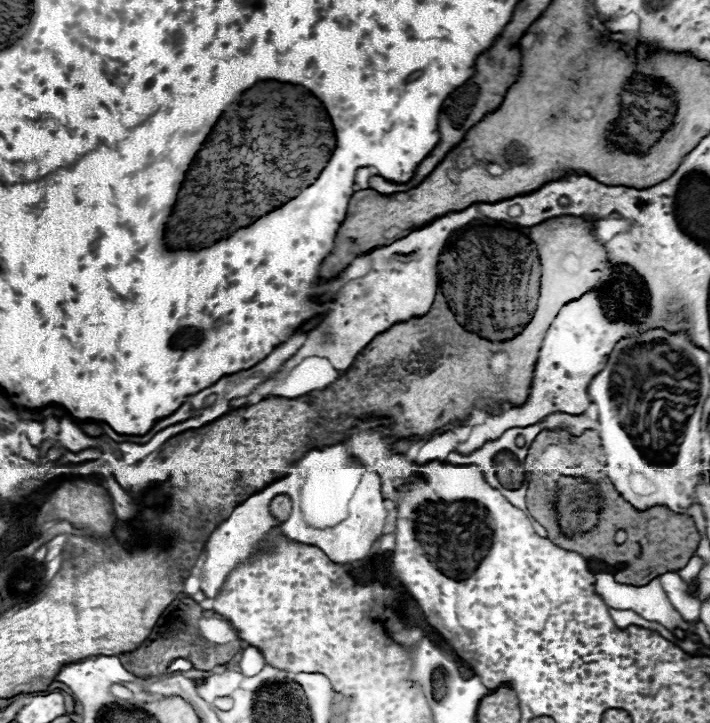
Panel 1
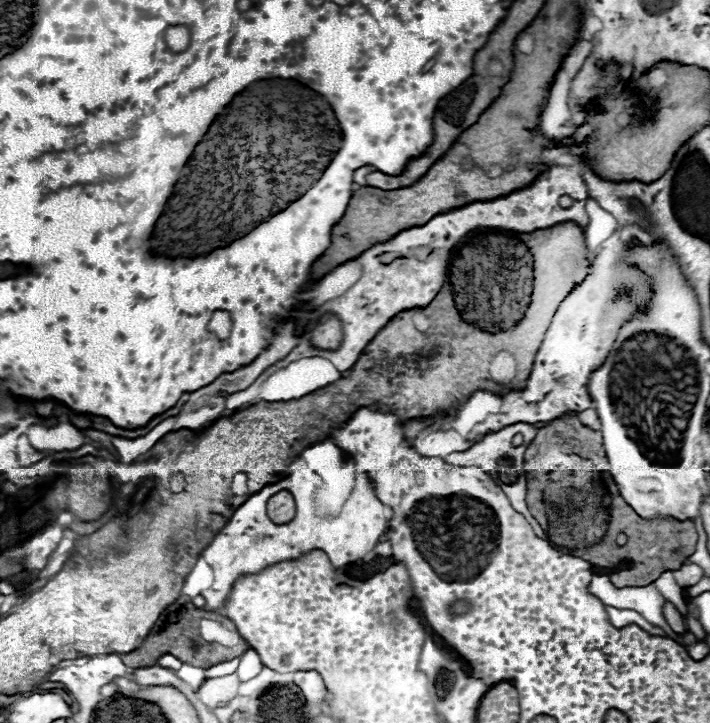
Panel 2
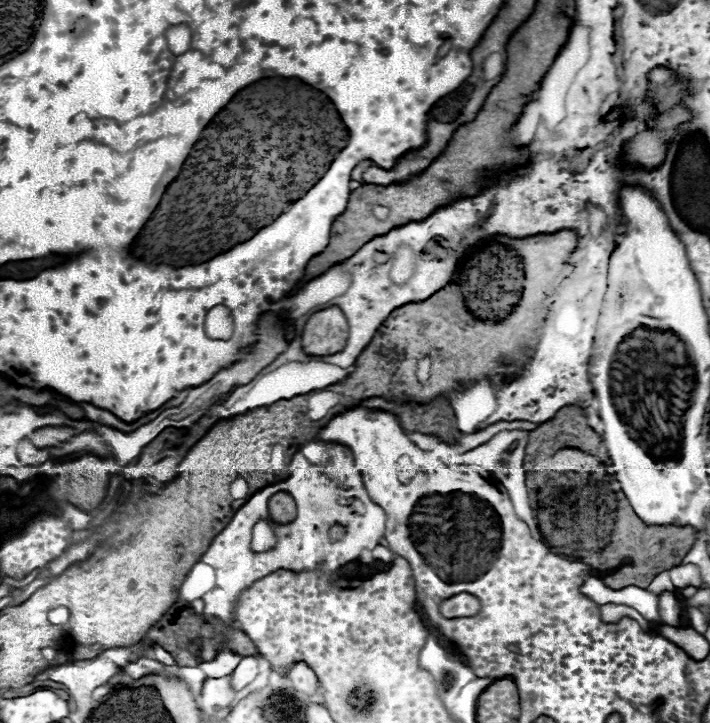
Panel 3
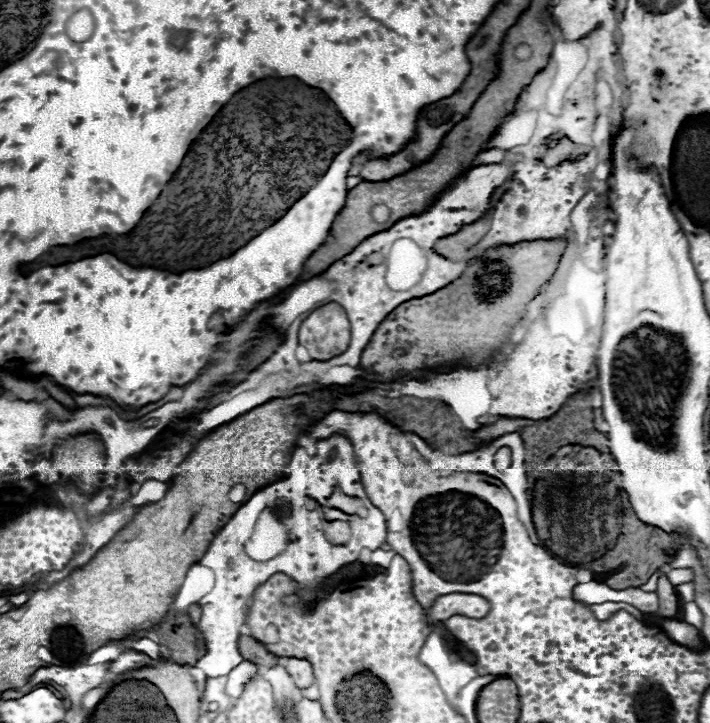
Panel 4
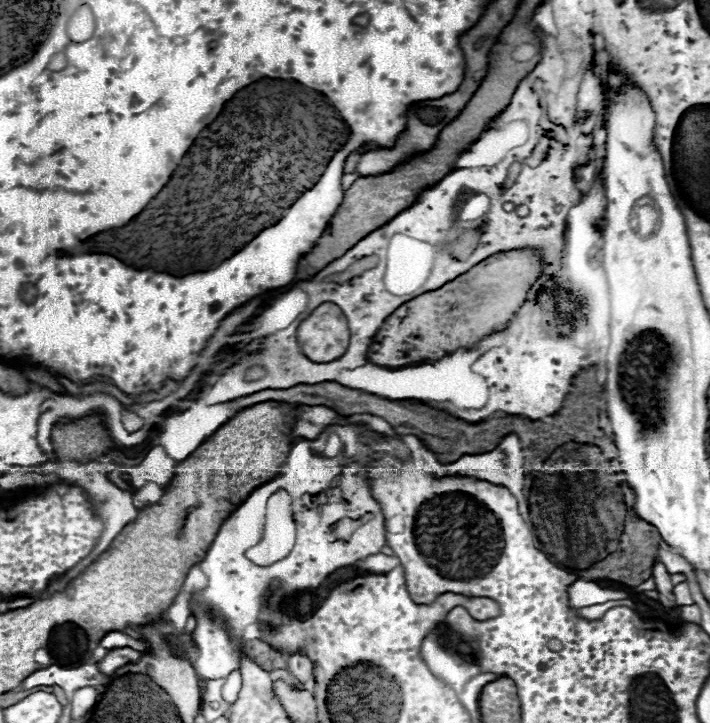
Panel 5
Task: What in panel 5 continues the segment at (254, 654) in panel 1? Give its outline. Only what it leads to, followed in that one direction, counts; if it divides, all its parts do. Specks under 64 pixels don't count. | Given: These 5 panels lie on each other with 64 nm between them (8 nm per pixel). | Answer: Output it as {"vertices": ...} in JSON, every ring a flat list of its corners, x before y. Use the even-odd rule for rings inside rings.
{"vertices":[[234,670,234,672,226,678,226,684,224,684,224,688,222,688,222,698,224,698,228,704,232,704,232,702,238,698,240,688,242,688,242,678,240,678,240,672]]}

